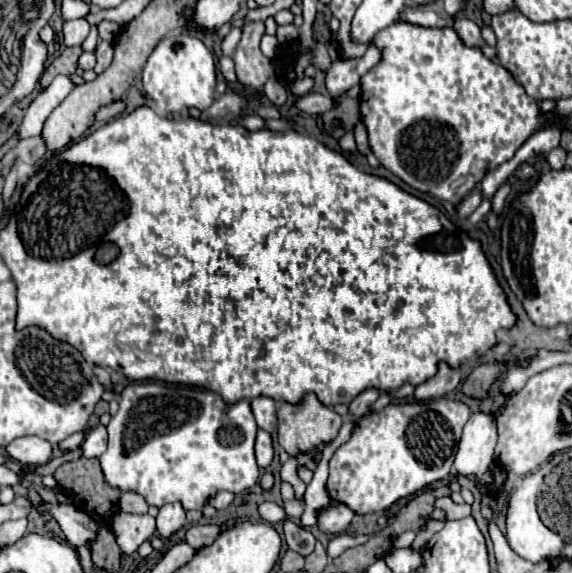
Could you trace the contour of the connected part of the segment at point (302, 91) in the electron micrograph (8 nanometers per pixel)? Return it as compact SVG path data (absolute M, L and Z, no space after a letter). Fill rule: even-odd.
M297 78L297 80L291 84L293 96L305 96L311 88L313 88L313 78Z

